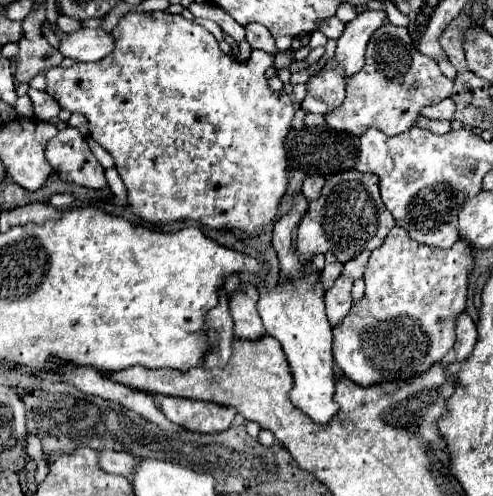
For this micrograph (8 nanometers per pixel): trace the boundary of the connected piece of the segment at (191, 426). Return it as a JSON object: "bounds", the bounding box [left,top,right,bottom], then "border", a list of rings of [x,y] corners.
{"bounds":[159,396,237,434],"border":[[[163,396],[159,408],[171,422],[199,434],[215,434],[227,430],[237,414],[233,408],[223,408],[219,404],[173,396]]]}

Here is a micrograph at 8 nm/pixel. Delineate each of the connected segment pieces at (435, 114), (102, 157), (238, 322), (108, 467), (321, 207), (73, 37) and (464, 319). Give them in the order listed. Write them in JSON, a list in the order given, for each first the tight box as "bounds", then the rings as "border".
[{"bounds":[421,98,455,120],"border":[[[449,98],[449,100],[443,100],[443,102],[435,104],[435,106],[423,108],[421,116],[429,118],[429,120],[453,120],[453,112],[455,112],[455,104]]]},{"bounds":[86,136,114,169],"border":[[[91,136],[86,137],[87,143],[97,161],[103,166],[104,169],[108,169],[114,166],[114,160],[109,156],[109,152],[105,150],[100,144],[95,142]]]},{"bounds":[229,284,265,340],"border":[[[241,284],[241,288],[229,298],[237,340],[259,340],[265,336],[265,326],[257,312],[257,300],[259,292],[251,284]]]},{"bounds":[99,450,137,480],"border":[[[101,450],[101,460],[99,460],[101,468],[105,472],[111,472],[111,474],[121,474],[129,480],[133,480],[131,472],[137,470],[137,458],[133,458],[131,454],[127,452],[113,452],[113,450]]]},{"bounds":[297,170,395,264],"border":[[[355,170],[339,172],[325,182],[319,200],[309,202],[309,210],[297,228],[297,252],[303,258],[333,252],[345,264],[363,250],[379,248],[393,226],[395,220],[379,196],[379,178]]]},{"bounds":[61,28,115,62],"border":[[[81,28],[79,32],[67,34],[61,38],[63,56],[79,62],[97,62],[115,50],[115,38],[109,30],[103,28]]]},{"bounds":[455,312,477,362],"border":[[[465,312],[457,314],[455,334],[457,334],[457,340],[455,340],[457,362],[463,362],[463,360],[467,360],[467,356],[471,354],[471,350],[473,350],[473,346],[475,346],[475,340],[477,340],[475,322],[473,322]]]}]

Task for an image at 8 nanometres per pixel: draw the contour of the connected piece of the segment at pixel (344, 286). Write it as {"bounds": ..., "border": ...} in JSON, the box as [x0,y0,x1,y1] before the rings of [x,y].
{"bounds":[325,276,351,326],"border":[[[343,276],[337,278],[335,286],[325,292],[325,310],[331,326],[339,326],[351,310],[351,282]]]}

